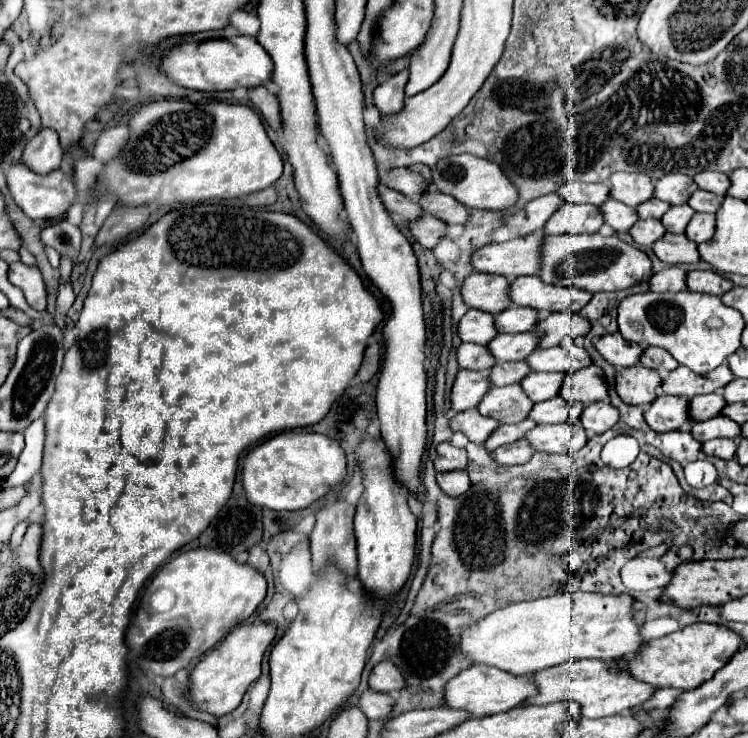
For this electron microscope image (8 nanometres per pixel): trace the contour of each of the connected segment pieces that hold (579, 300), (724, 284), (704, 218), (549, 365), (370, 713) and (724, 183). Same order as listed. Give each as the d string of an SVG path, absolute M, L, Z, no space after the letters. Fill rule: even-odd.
M536 275L516 277L510 283L510 301L514 307L532 307L538 311L572 311L568 307L584 307L592 295L574 287L544 285Z
M688 271L686 285L690 291L710 293L710 295L724 295L732 285L726 277L722 277L716 271Z
M694 213L688 227L686 227L686 237L692 239L694 243L704 243L714 235L714 223L716 223L714 215Z
M562 347L552 349L536 349L532 355L526 357L526 363L532 367L532 371L562 371L572 373L578 367L590 365L590 357L582 347L570 347L570 351L564 351ZM582 363L582 365L574 365Z
M366 689L366 691L360 693L360 703L358 705L368 719L384 721L394 707L394 699L388 693L376 693L372 689Z
M702 171L694 175L694 183L698 185L698 189L716 193L716 195L724 195L728 189L728 175L718 173L718 171Z

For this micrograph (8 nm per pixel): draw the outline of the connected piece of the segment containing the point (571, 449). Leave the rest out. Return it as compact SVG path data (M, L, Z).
M558 423L558 425L536 425L524 437L534 451L542 453L576 453L588 441L584 427Z

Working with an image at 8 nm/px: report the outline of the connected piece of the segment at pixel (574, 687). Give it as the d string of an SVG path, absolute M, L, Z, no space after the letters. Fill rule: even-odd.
M568 661L556 667L548 667L544 671L534 673L530 679L534 681L538 693L530 699L526 699L526 705L548 705L556 701L572 701L580 705L580 715L598 719L598 717L608 717L608 715L620 715L628 713L632 707L644 703L656 687L632 679L626 671L620 673L610 673L608 671L610 663L606 661Z

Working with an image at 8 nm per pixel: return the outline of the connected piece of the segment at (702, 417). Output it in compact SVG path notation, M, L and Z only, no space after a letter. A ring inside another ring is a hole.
M718 393L698 395L696 399L690 401L688 411L692 411L692 421L706 421L706 419L716 417L724 405L726 405L726 401Z

